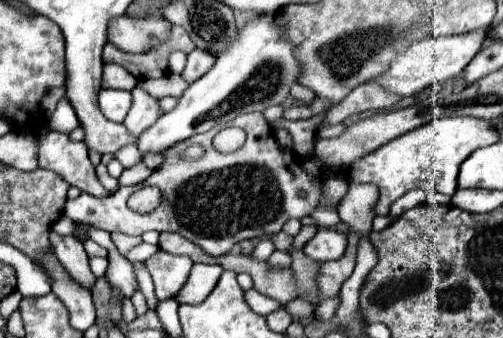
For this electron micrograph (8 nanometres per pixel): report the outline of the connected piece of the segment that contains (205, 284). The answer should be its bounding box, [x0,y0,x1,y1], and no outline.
[176,264,224,304]

